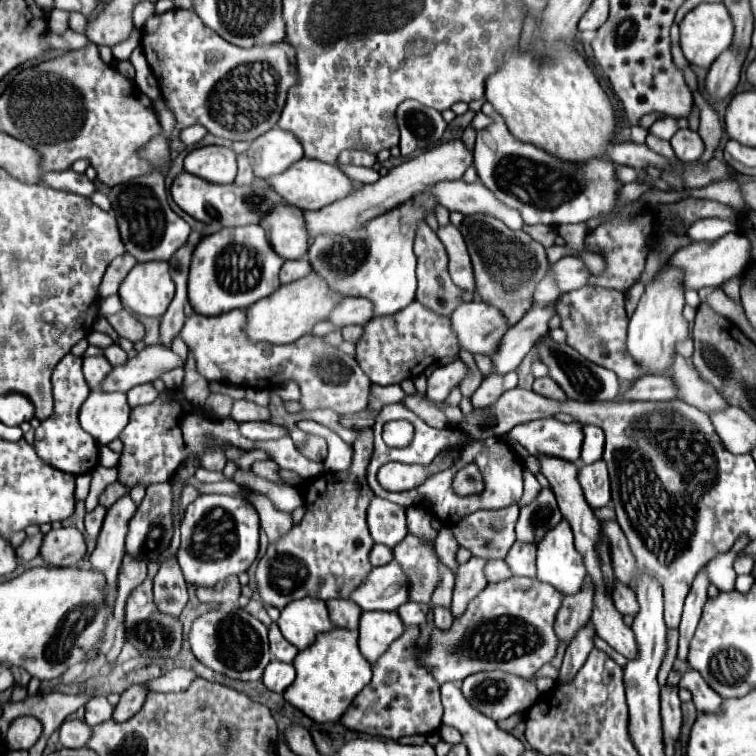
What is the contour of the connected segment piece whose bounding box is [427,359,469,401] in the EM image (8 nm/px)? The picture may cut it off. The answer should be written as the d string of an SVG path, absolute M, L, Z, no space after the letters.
M459 359L455 363L449 363L445 367L437 367L429 377L427 377L427 397L433 401L443 401L447 399L449 391L459 385L459 381L467 375L467 365Z

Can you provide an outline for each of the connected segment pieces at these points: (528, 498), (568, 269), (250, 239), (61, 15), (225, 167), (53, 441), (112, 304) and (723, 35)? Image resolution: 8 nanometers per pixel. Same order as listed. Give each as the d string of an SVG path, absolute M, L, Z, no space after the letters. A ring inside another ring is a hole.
M525 467L525 471L523 471L523 479L525 479L525 493L523 493L521 501L519 501L519 507L529 505L529 503L539 495L539 491L541 491L541 485L539 485L537 477L535 477L527 467Z
M569 255L569 257L563 257L557 263L553 263L549 267L549 275L557 283L559 291L567 293L567 291L583 287L587 283L589 271L587 271L587 267L583 265L581 259Z
M261 225L221 229L199 241L189 271L189 303L195 313L219 315L231 309L247 309L255 301L279 289L283 259L271 249Z
M53 9L51 15L49 15L49 31L61 35L65 29L67 29L67 13L65 11L59 11L59 9Z
M199 147L185 157L185 171L211 183L233 183L237 175L235 151L229 147Z
M67 353L53 369L51 383L53 383L55 409L53 409L51 417L41 421L41 425L35 429L35 443L33 443L35 451L43 461L47 461L55 469L67 471L71 475L91 473L99 463L99 445L89 433L83 431L83 427L79 425L79 419L77 419L79 407L83 405L83 401L87 399L87 395L91 391L83 377L83 371L81 371L81 357Z
M113 295L113 297L103 299L101 305L99 305L99 313L101 313L103 317L109 317L109 315L113 315L113 313L119 313L121 309L123 309L123 305L121 305L119 295Z
M701 3L691 9L685 19L679 23L681 29L681 49L691 65L709 69L711 63L731 45L733 39L733 21L723 3Z

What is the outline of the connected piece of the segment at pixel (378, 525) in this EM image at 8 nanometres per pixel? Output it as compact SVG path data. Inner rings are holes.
M373 497L369 503L367 525L373 541L387 547L395 547L407 535L405 509L379 497Z

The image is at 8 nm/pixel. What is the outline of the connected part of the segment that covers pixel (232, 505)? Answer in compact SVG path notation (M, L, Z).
M199 495L187 505L181 521L179 567L191 585L215 585L217 581L249 569L259 551L259 515L241 497Z

